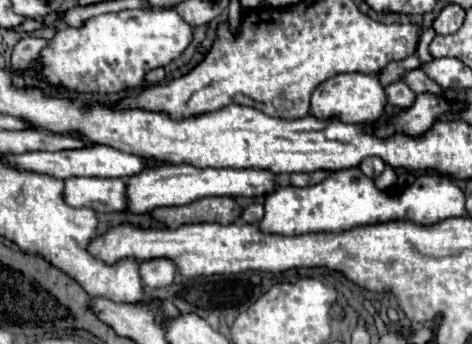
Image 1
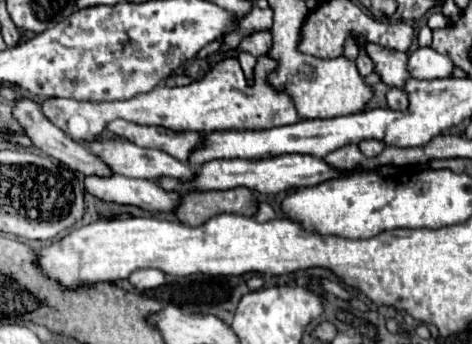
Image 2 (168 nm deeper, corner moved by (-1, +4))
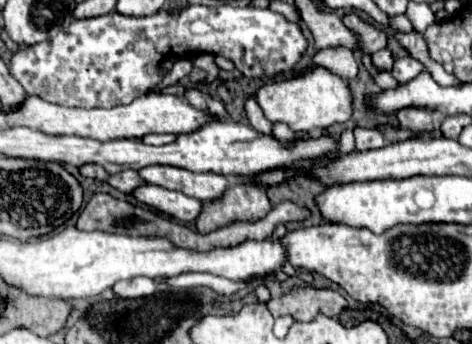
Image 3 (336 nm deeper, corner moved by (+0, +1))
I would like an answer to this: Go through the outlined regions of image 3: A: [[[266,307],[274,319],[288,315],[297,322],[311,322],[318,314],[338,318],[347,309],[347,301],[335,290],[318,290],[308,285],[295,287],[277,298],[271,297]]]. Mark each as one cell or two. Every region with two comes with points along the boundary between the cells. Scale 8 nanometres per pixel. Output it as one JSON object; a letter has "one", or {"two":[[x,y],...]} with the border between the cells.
{"A":"one"}

